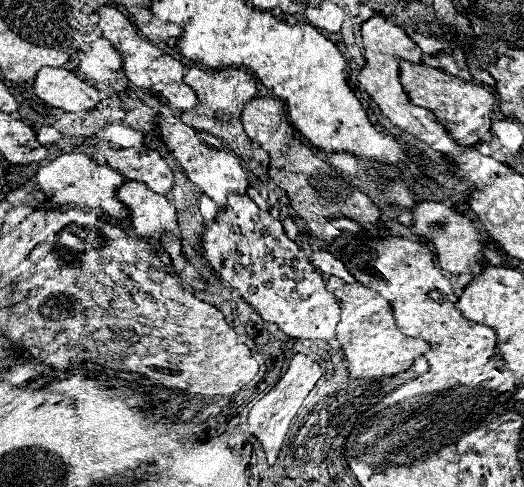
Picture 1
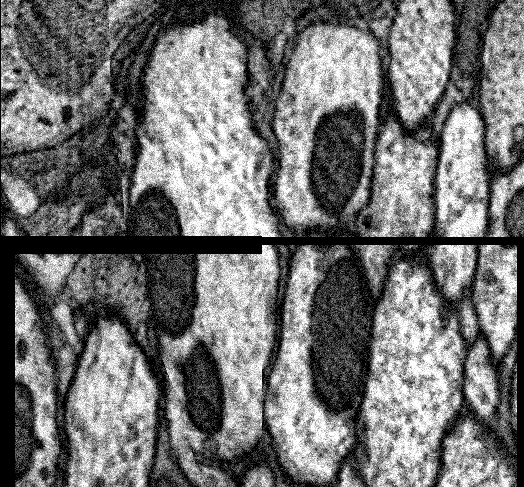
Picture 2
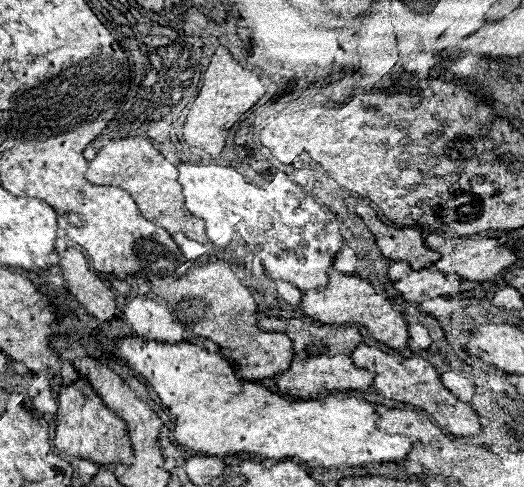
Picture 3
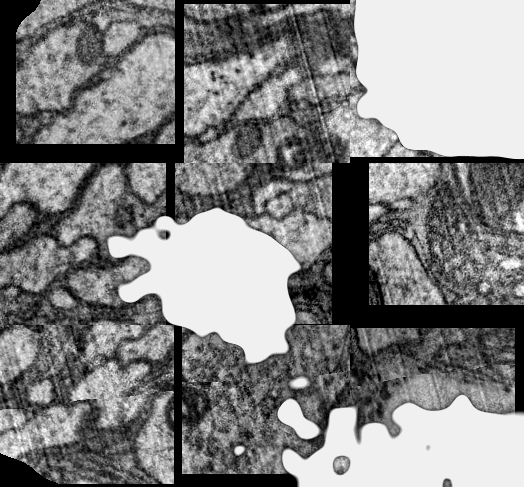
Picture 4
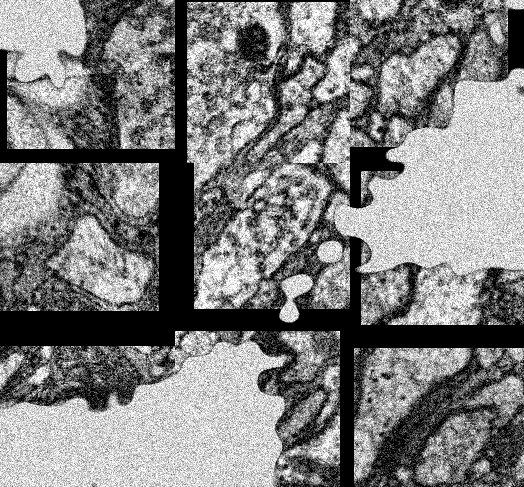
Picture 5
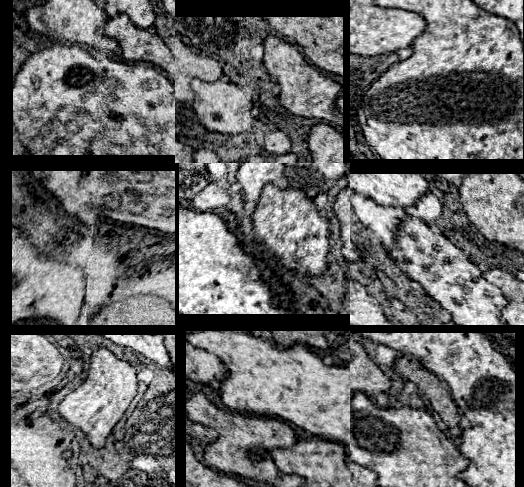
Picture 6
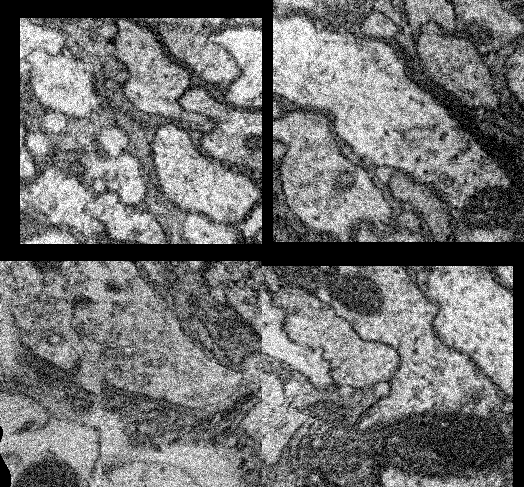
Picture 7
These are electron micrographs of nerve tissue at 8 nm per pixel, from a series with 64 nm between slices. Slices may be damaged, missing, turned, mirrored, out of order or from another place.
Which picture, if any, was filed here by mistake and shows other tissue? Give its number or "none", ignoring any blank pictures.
2

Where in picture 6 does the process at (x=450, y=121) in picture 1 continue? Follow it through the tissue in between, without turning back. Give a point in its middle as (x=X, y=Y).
(x=281, y=216)

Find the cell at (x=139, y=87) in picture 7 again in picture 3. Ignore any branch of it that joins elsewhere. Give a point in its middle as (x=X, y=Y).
(x=408, y=380)

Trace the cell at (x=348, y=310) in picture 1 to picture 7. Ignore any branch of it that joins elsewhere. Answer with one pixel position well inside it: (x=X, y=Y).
(x=356, y=363)

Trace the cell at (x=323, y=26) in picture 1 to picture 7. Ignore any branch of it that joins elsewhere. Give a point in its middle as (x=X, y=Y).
(x=377, y=26)

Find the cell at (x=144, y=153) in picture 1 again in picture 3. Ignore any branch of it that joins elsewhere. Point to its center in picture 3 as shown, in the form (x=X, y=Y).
(x=426, y=284)

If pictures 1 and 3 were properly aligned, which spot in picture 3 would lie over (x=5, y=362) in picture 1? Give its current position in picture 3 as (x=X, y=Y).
(x=486, y=77)

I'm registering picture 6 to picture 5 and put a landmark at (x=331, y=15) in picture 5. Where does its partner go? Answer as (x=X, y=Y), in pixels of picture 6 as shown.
(x=73, y=0)

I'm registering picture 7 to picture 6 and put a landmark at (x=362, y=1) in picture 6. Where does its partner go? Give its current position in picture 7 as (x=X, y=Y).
(x=350, y=335)

